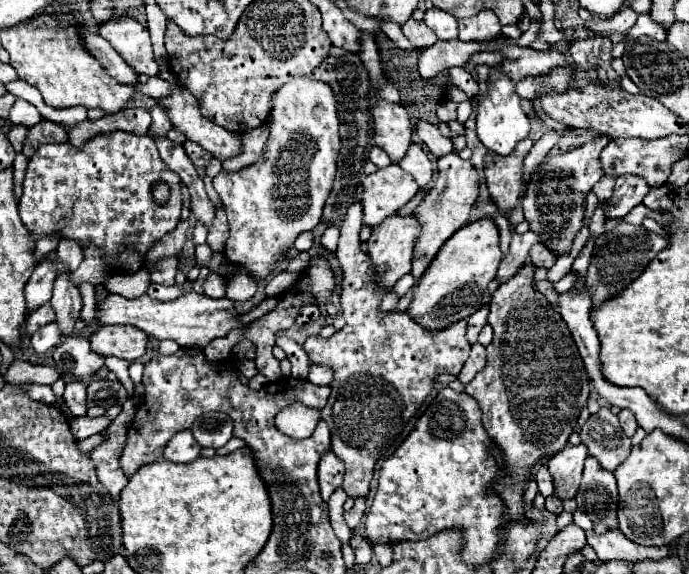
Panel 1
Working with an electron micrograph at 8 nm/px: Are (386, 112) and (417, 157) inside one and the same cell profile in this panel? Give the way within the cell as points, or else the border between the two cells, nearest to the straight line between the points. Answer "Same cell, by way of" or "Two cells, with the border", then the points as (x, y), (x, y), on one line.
Two cells, with the border (398, 164), (403, 158), (405, 158), (405, 156), (407, 155), (406, 151), (410, 148), (410, 145), (415, 140)

